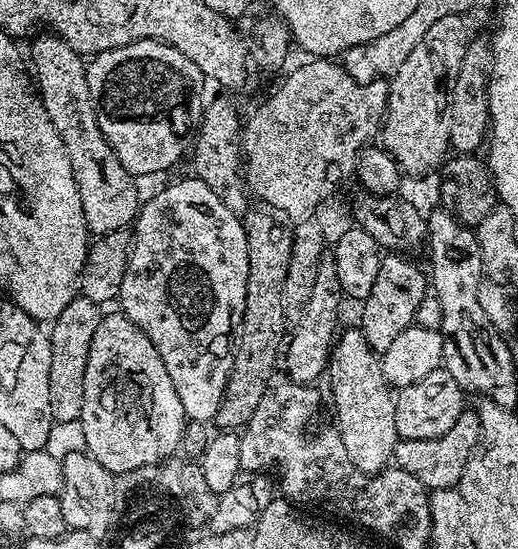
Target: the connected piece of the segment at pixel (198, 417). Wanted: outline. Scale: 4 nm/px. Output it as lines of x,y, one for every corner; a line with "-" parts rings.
188,175
185,181
176,181
173,185
168,185
165,189
158,190
149,201
147,198
141,204
140,212
136,214
131,235
132,248
128,251
128,262
126,263
126,271
118,298
119,308
125,317
129,317
143,331
146,339
150,339
150,343
154,343
154,351
158,351
158,355
162,355
162,363
166,363
166,375
170,375
170,383
174,383
174,391
178,391
178,399
182,399
182,411
185,418
189,421
211,422
222,403
222,395
226,391
226,383
232,370
234,326
246,307
248,252
246,251
244,221
237,214
232,213
230,207
226,207
226,203
222,203
222,199
214,189
206,187
206,183
202,183
194,175

